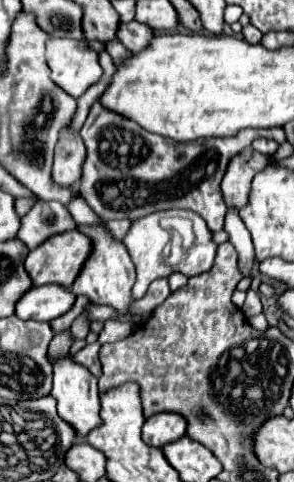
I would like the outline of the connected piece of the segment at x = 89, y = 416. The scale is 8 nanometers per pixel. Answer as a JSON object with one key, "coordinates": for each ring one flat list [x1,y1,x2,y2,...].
{"coordinates":[[67,353,63,357,47,357,53,365,53,391,51,395,57,399,57,411,59,415,71,423,77,431,77,435,85,437,91,429,101,425,99,419,99,389,97,389,97,377,85,371,81,363,73,363,73,355]]}

